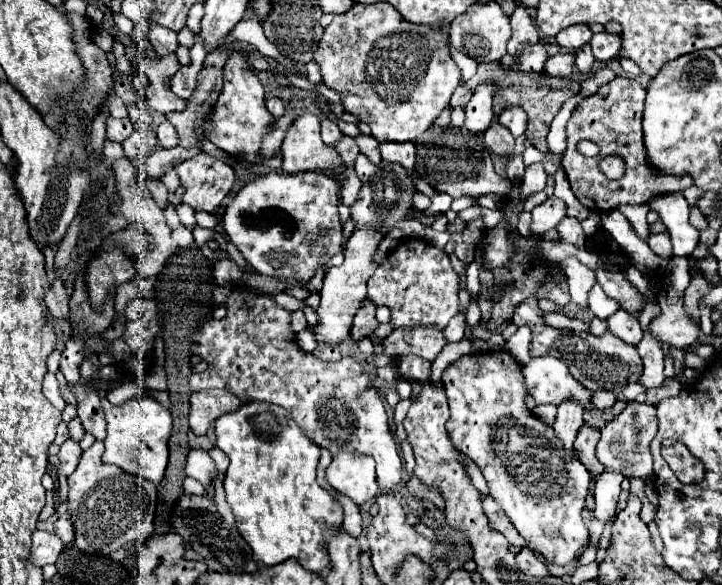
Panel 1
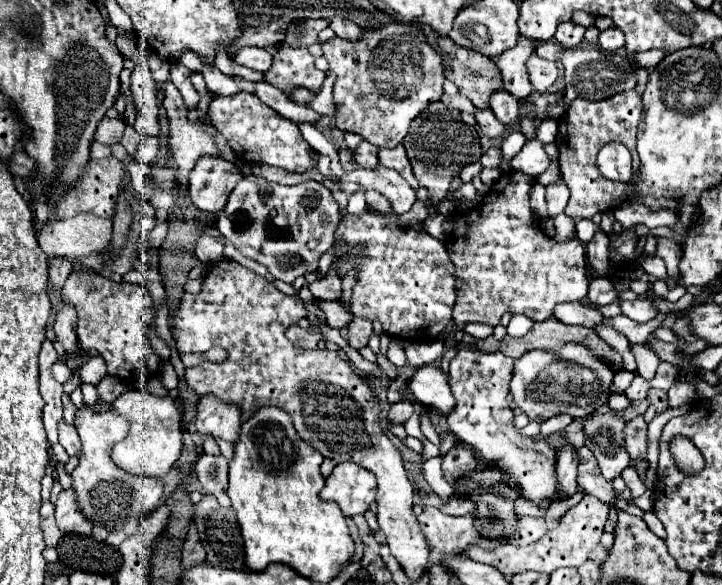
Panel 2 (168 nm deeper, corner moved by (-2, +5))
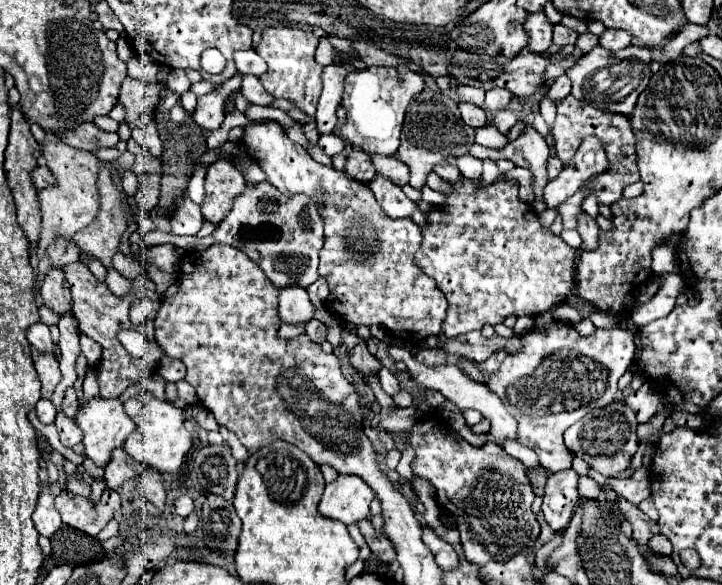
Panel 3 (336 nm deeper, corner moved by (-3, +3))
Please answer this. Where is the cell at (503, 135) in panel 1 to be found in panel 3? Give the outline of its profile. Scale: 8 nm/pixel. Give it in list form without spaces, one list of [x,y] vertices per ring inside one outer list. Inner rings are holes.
[[[458,102],[458,110],[460,110],[460,116],[462,120],[472,126],[472,128],[482,128],[486,126],[486,114],[482,108],[470,104],[470,102]]]

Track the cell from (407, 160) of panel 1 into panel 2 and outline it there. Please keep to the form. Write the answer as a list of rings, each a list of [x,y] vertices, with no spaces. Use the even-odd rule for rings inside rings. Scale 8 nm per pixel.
[[[399,144],[395,148],[381,148],[379,150],[379,164],[397,170],[413,188],[419,188],[419,184],[417,184],[417,180],[413,176],[411,162],[409,162],[409,158],[407,158],[407,154],[403,150],[403,144]]]

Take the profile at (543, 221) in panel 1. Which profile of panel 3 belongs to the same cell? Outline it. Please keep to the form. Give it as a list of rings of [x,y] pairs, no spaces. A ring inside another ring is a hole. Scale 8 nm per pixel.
[[[586,136],[572,160],[574,162],[568,162],[564,170],[546,184],[544,198],[548,208],[558,208],[566,198],[570,198],[582,186],[584,180],[596,174],[604,174],[610,166],[604,146],[596,136]]]

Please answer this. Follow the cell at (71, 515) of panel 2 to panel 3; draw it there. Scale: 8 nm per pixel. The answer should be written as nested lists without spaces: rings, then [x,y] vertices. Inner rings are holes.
[[[106,490],[98,504],[92,504],[84,496],[66,496],[60,494],[56,498],[56,508],[62,516],[62,522],[84,530],[88,536],[96,536],[120,508],[120,496],[114,490]]]

